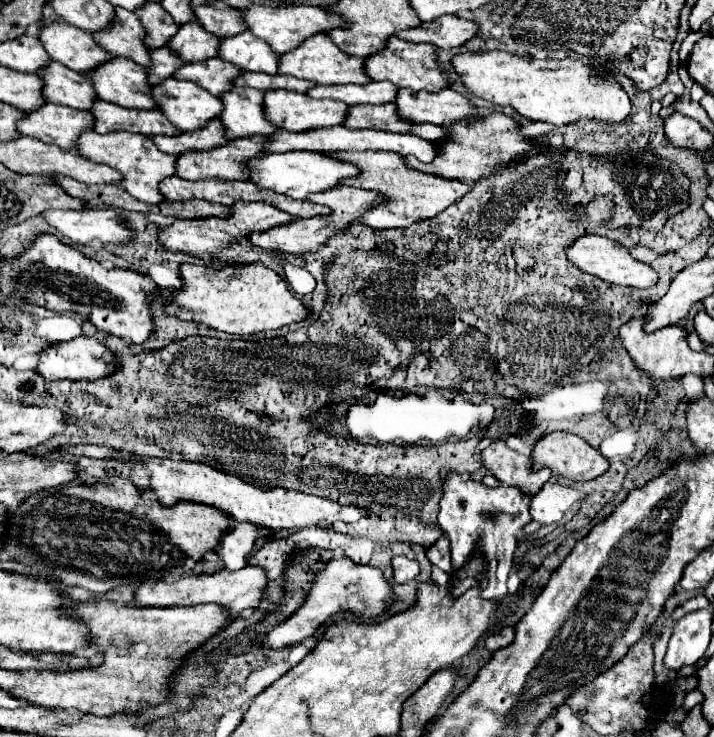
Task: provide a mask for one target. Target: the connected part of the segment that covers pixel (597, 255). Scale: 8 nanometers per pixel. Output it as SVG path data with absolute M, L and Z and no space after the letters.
M582 235L578 237L572 245L566 247L566 259L578 267L584 273L590 273L594 277L600 277L604 281L616 283L616 285L630 285L630 287L638 287L638 289L646 289L652 283L656 283L656 273L652 271L652 267L648 267L646 263L636 261L628 249L624 249L620 243L600 237L600 235Z

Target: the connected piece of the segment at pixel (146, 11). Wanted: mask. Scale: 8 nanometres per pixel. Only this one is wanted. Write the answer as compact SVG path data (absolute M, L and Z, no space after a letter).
M144 3L142 7L138 7L136 17L140 19L146 35L144 35L144 43L148 47L164 47L166 41L176 33L176 23L174 19L162 9L160 3Z

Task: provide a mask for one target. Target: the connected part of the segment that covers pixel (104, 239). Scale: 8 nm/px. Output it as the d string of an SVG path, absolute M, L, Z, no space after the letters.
M80 209L80 211L44 211L42 219L58 229L72 243L86 245L98 239L102 245L126 241L132 237L122 217L114 209Z

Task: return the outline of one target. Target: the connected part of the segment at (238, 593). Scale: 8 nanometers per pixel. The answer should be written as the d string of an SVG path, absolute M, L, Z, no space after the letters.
M244 567L238 571L216 571L212 575L200 575L196 579L184 575L168 575L164 580L146 580L139 584L134 593L132 605L138 607L174 607L174 605L202 605L216 603L224 607L232 617L242 613L244 609L252 609L260 603L266 587L266 575L260 567Z

